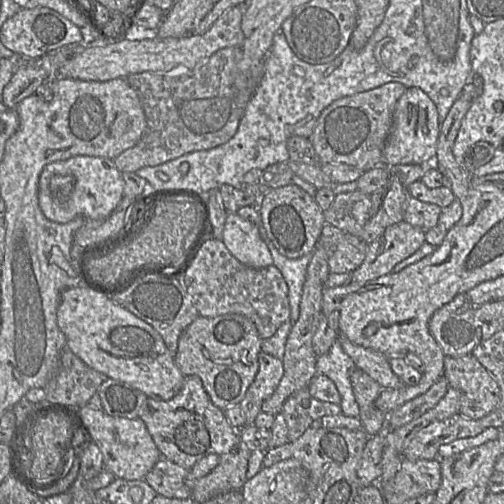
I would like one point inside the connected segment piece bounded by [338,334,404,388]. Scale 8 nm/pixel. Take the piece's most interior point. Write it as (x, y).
(375, 364)

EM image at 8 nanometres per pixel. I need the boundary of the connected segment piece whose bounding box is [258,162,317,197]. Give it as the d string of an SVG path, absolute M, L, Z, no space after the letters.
M288 162L276 163L262 170L258 180L258 189L260 193L265 195L273 189L283 187L288 184L298 186L312 197L314 197L317 192L314 185L293 174Z

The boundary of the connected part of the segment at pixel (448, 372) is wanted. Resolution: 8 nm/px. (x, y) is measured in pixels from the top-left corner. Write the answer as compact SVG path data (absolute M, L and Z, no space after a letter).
M472 354L445 356L444 376L460 392L459 412L466 418L480 419L500 401L497 382Z

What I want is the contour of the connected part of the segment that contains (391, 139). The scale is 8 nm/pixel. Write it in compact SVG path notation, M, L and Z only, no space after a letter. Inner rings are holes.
M409 87L399 98L393 114L391 131L382 152L382 163L388 167L397 164L433 164L439 136L439 117L435 104L420 88Z

